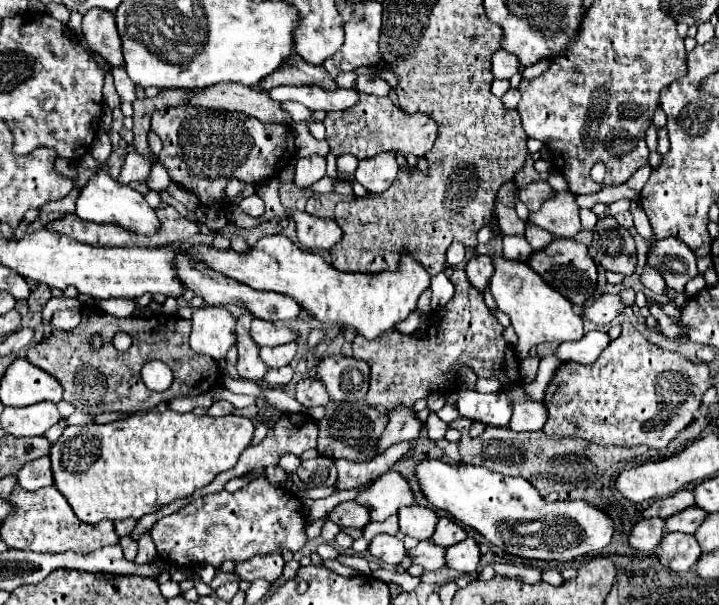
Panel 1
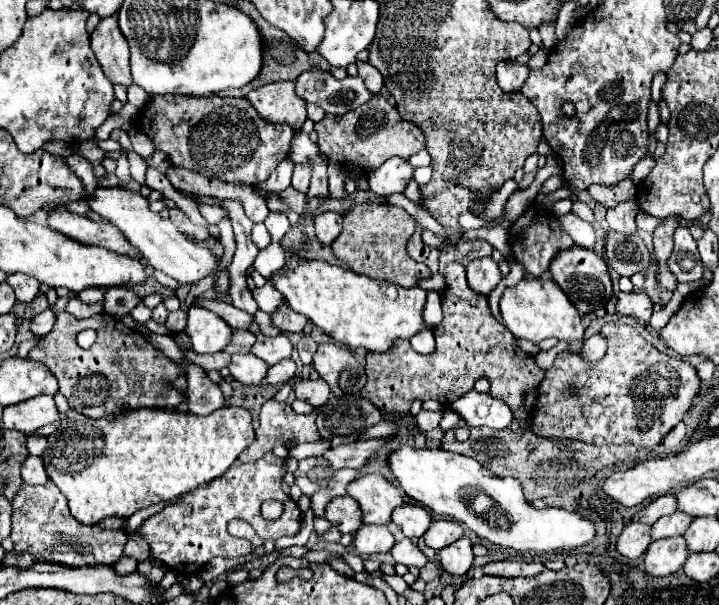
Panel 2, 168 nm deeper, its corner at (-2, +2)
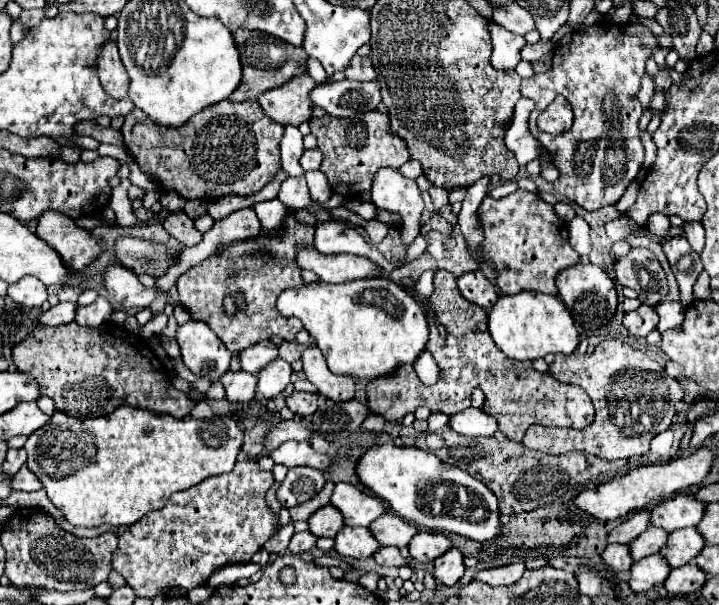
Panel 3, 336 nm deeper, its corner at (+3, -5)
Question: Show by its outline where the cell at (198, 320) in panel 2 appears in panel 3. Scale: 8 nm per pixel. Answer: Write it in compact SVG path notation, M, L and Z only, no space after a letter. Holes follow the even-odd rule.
M190 319L180 325L176 341L180 345L180 357L192 373L210 381L220 381L228 371L232 353L204 321Z

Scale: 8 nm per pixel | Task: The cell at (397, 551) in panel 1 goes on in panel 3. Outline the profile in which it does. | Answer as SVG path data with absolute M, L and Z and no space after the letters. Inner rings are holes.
M342 527L334 537L334 551L342 557L366 559L374 555L380 543L374 539L368 527Z

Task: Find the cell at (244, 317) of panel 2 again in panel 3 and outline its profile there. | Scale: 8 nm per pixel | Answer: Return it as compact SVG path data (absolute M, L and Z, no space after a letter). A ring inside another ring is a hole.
M108 265L106 271L102 273L104 277L104 287L112 295L116 303L120 303L126 311L132 309L144 309L152 303L156 297L156 289L144 287L138 277L122 267L122 265Z

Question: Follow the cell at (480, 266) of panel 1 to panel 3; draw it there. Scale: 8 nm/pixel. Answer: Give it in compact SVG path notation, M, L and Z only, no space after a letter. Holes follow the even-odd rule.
M480 269L458 277L458 289L464 299L468 299L470 303L474 303L486 311L490 311L498 299L496 287L484 277L484 273Z

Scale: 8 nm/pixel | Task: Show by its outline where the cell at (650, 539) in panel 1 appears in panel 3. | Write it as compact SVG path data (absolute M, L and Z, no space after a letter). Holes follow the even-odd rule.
M606 545L606 549L602 551L602 559L614 573L626 573L632 565L628 545Z

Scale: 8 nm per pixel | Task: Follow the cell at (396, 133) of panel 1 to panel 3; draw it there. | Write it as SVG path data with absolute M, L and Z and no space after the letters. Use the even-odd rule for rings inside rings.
M368 111L362 115L354 115L350 119L332 115L326 115L322 119L312 117L310 129L318 139L318 149L324 153L320 171L328 177L332 191L344 197L370 191L372 179L378 169L382 167L398 169L410 159L406 143L390 131L388 115L378 111Z

